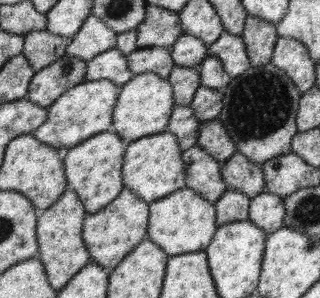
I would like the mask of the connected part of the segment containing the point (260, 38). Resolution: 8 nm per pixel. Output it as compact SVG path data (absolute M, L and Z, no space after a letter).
M248 17L245 21L242 40L244 41L250 65L269 64L278 35L276 26L257 17Z

